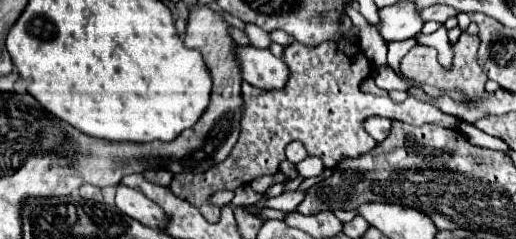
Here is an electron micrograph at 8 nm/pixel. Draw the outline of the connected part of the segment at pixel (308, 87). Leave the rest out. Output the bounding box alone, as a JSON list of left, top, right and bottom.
[168,38,458,222]

